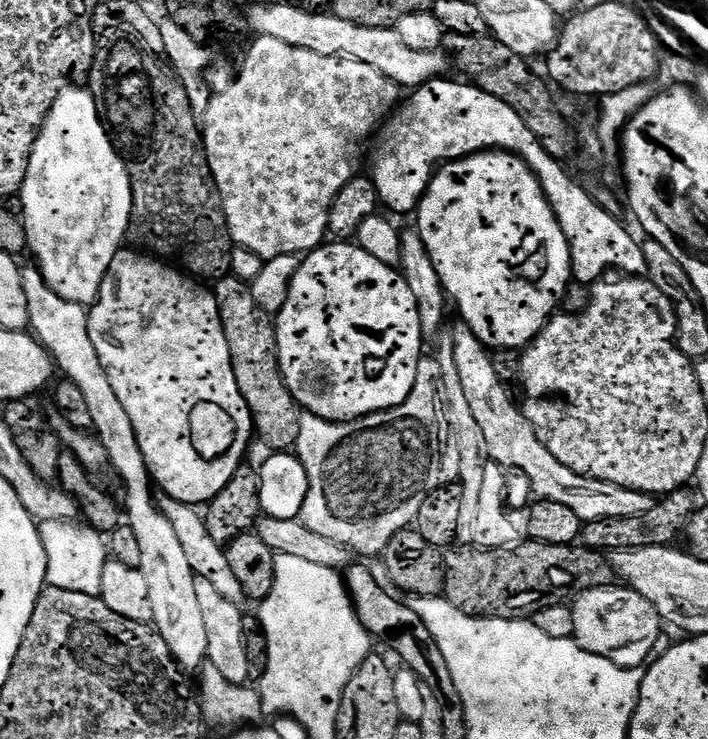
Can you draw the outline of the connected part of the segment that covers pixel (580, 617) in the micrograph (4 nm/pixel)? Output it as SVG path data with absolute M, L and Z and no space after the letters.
M613 586L584 592L576 597L571 610L574 614L574 639L590 654L607 656L632 666L637 661L647 661L657 651L656 643L660 640L660 628L662 629L660 616L654 606L642 598L642 594L630 587Z

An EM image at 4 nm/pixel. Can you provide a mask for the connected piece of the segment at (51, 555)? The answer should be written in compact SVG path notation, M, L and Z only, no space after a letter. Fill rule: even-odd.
M76 520L46 522L39 525L42 546L46 550L48 567L47 583L54 588L74 590L78 594L99 596L102 590L102 574L109 562L110 553L104 545L105 537L87 523Z

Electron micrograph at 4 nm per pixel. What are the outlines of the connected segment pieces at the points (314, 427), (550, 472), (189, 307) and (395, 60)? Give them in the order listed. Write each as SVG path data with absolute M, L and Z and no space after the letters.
M424 354L420 357L420 361L418 362L418 374L414 378L414 386L410 390L406 402L402 402L390 410L386 410L385 412L372 412L369 416L363 416L357 420L347 420L346 422L318 418L311 414L304 414L300 417L301 429L298 432L294 453L301 460L302 466L306 468L306 474L309 476L309 492L306 494L305 504L301 508L299 519L306 526L310 526L310 530L318 530L318 534L323 534L324 537L330 538L334 542L338 542L342 546L352 549L357 557L379 557L383 554L386 550L386 546L390 542L390 538L394 538L394 534L411 529L413 525L415 525L418 510L422 510L422 502L426 502L426 498L430 498L430 494L434 490L449 487L460 475L458 446L452 443L450 418L444 405L444 399L446 398L446 378L442 378L442 362L435 355L428 355L429 354Z
M468 323L458 324L452 332L450 347L454 362L458 365L458 374L462 377L462 390L466 393L478 427L482 429L482 438L486 438L488 457L493 463L508 470L514 468L523 472L535 499L559 502L569 507L584 524L606 518L644 517L647 511L655 508L657 499L648 492L630 490L616 483L602 482L601 479L590 479L588 476L578 475L568 466L563 466L542 445L534 426L524 417L521 405L512 401L512 396L492 361L493 353L481 342Z
M124 246L114 254L114 262L110 262L110 270L102 282L100 293L96 295L95 304L91 305L88 321L90 340L98 350L98 358L102 358L102 366L106 366L106 375L110 377L110 386L114 386L114 394L118 394L122 407L126 409L126 415L134 425L134 434L138 434L138 446L142 450L142 458L146 458L146 466L155 487L163 495L176 499L180 503L193 506L207 505L208 501L213 500L228 485L230 478L234 478L234 474L245 463L244 451L247 450L252 436L254 438L251 412L247 408L242 392L238 388L238 380L234 376L230 346L227 345L226 330L223 329L223 318L220 316L215 291L171 263L151 254L145 254L135 247Z
M290 2L276 4L273 8L256 4L246 12L246 19L249 29L253 33L256 31L257 37L273 36L282 42L290 42L292 46L314 50L314 54L348 56L351 60L361 60L374 66L374 70L386 74L386 78L390 78L404 90L415 90L427 80L435 80L447 73L444 71L448 68L448 56L443 51L412 50L395 27L358 26L358 22L346 22L346 18L333 16L331 11L307 12L294 7Z

